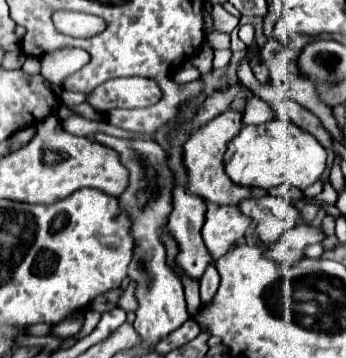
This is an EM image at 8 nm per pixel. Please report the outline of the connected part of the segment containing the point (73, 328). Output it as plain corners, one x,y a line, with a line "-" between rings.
84,318
66,319
59,324
52,326
50,335
61,338
70,337
81,330
83,322

